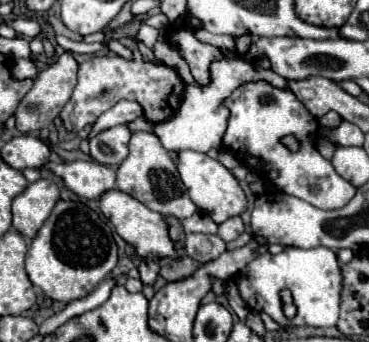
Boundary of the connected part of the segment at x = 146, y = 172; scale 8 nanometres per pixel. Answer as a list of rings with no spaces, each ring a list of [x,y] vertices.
[[[145,131],[133,133],[129,141],[129,157],[117,169],[117,189],[127,191],[127,195],[139,199],[151,211],[157,211],[167,217],[177,217],[179,221],[197,213],[197,205],[187,195],[187,189],[179,179],[173,159],[163,149],[155,133],[145,133]]]

